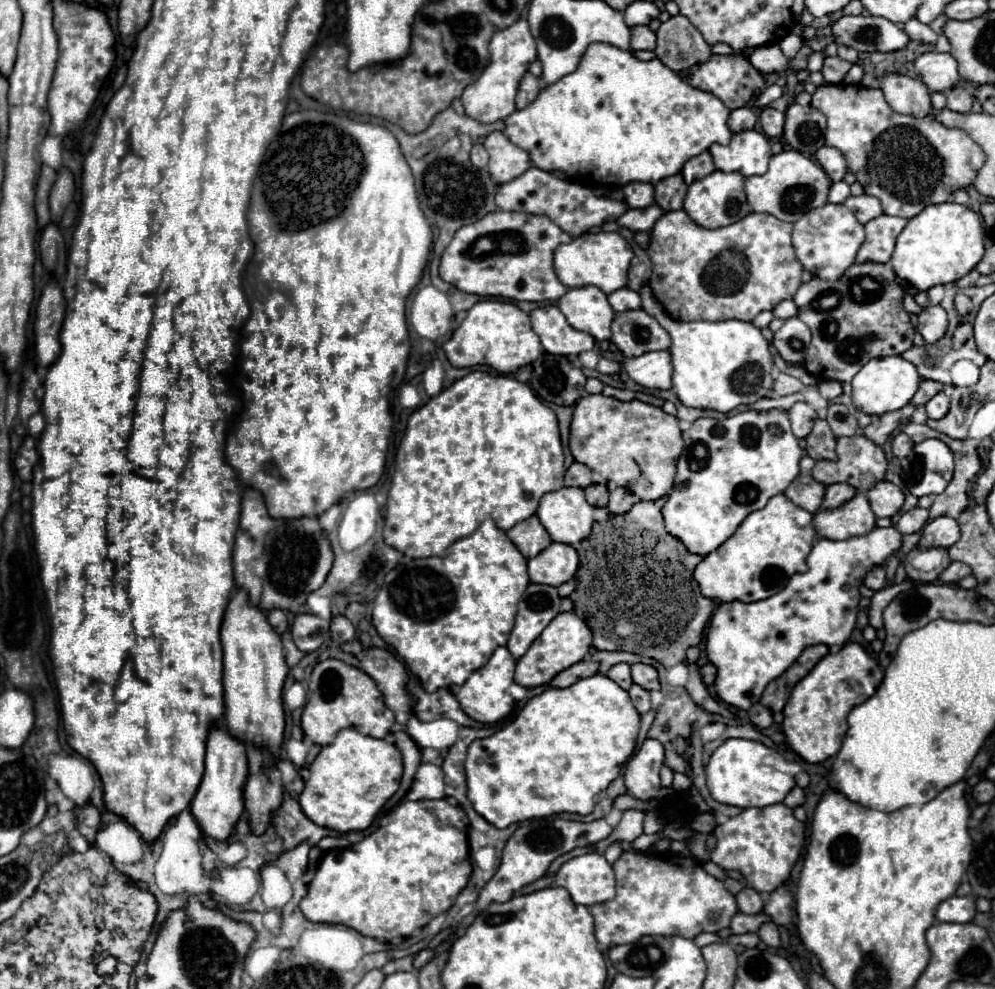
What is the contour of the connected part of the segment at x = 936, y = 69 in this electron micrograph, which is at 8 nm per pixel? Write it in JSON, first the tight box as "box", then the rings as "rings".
{"box":[915,52,959,92],"rings":[[[927,52],[915,60],[917,78],[929,88],[929,92],[945,92],[955,86],[959,80],[957,76],[957,62],[951,54]]]}

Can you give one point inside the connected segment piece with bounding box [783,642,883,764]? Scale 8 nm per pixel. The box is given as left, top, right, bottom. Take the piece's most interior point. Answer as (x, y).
(815, 715)

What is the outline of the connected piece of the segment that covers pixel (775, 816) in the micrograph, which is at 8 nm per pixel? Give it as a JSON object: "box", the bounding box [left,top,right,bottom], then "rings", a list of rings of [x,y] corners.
{"box":[711,804,805,892],"rings":[[[785,804],[747,808],[739,816],[729,818],[725,824],[719,824],[713,830],[717,844],[711,850],[711,862],[727,870],[741,872],[743,882],[757,892],[773,892],[789,878],[799,858],[805,840],[803,830],[803,822],[799,822],[793,816],[793,810]]]}

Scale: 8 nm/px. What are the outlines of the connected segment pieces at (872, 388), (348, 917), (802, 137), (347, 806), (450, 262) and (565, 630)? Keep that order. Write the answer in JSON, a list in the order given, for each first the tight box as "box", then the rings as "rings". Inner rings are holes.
[{"box":[853,356,919,416],"rings":[[[885,356],[885,358],[873,358],[869,360],[853,378],[853,404],[855,408],[863,410],[865,414],[881,416],[885,412],[893,412],[909,404],[909,400],[915,396],[919,388],[919,374],[917,368],[907,362],[903,356]]]},{"box":[301,798,473,940],"rings":[[[441,798],[419,802],[405,800],[403,810],[407,810],[407,814],[393,814],[387,826],[377,828],[361,842],[343,850],[331,850],[321,858],[315,878],[309,884],[309,892],[301,900],[301,912],[307,920],[343,924],[357,930],[363,936],[391,940],[397,934],[411,936],[413,932],[429,924],[431,918],[453,906],[455,896],[467,886],[469,876],[473,872],[469,844],[465,836],[467,826],[463,820],[463,808],[447,798]],[[397,822],[407,822],[407,826],[415,826],[419,834],[403,834],[403,828]]]},{"box":[785,104,827,156],"rings":[[[791,104],[785,120],[785,140],[805,156],[813,156],[825,144],[827,118],[813,106]]]},{"box":[299,728,403,834],"rings":[[[347,728],[341,730],[329,746],[321,748],[319,756],[309,766],[309,772],[311,776],[299,796],[303,812],[317,826],[345,834],[369,828],[381,806],[397,792],[403,760],[393,744],[365,736],[355,728]]]},{"box":[439,210,571,302],"rings":[[[497,210],[455,232],[451,244],[441,256],[439,276],[467,294],[501,296],[527,302],[555,302],[567,292],[567,286],[561,284],[553,270],[553,252],[559,244],[567,242],[571,242],[571,236],[565,234],[559,226],[555,226],[547,216]],[[487,234],[513,234],[513,240],[517,242],[517,252],[493,252],[473,258],[471,246],[477,242],[477,238]]]},{"box":[515,612,591,688],"rings":[[[573,612],[557,614],[551,624],[541,632],[541,636],[531,644],[531,648],[525,652],[523,658],[517,662],[515,670],[515,682],[525,688],[535,688],[549,684],[553,676],[557,676],[561,670],[581,662],[591,650],[591,630],[589,626]]]}]

